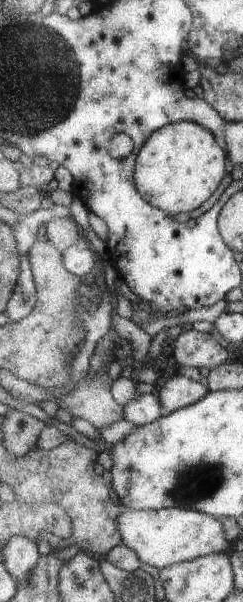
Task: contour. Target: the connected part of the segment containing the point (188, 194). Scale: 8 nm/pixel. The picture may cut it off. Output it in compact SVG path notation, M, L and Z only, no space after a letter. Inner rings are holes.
M179 121L153 133L136 160L137 190L158 209L177 216L205 204L227 174L227 156L216 136L200 124Z

